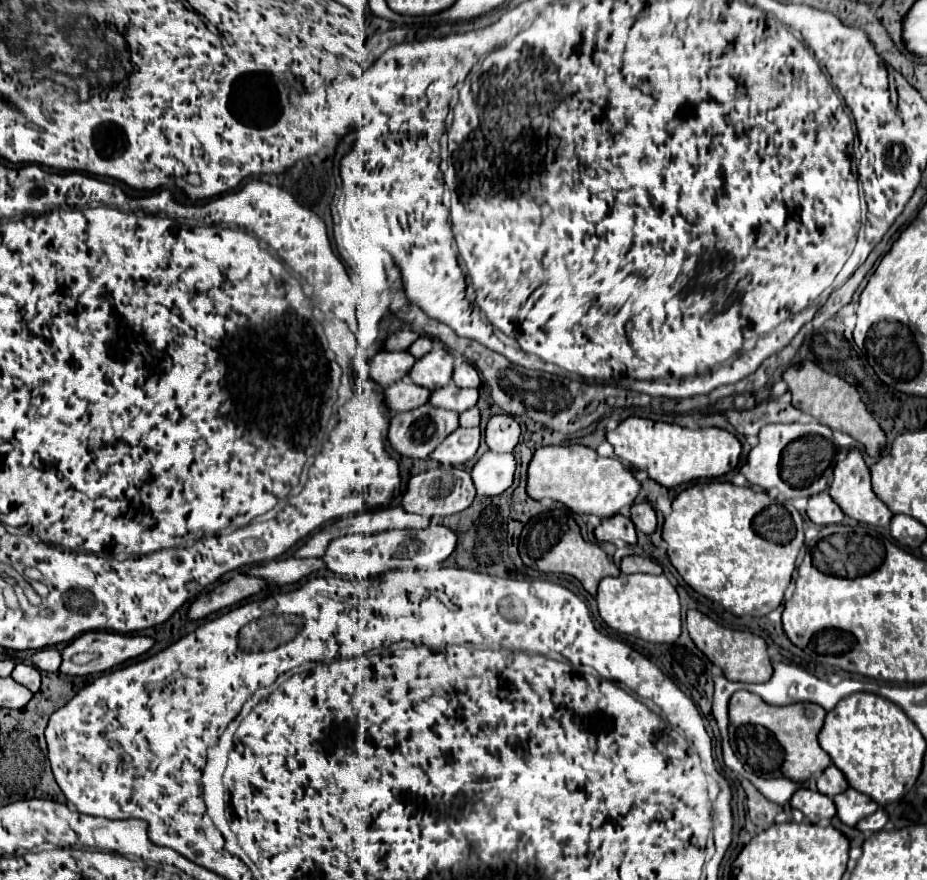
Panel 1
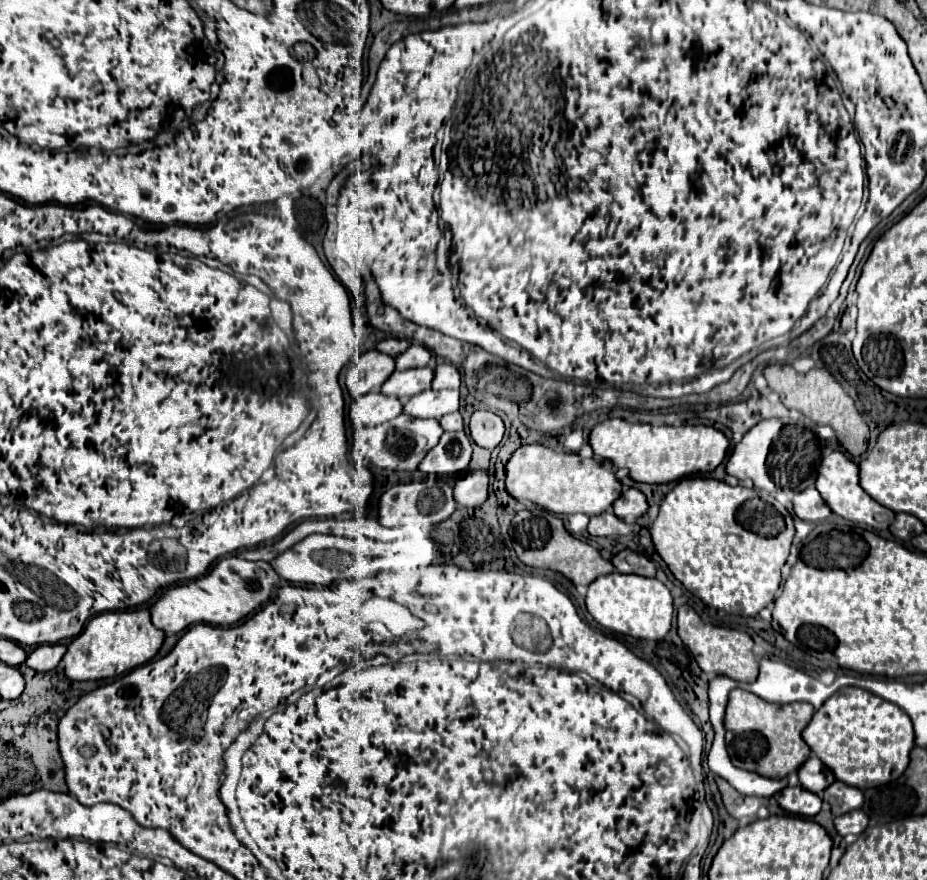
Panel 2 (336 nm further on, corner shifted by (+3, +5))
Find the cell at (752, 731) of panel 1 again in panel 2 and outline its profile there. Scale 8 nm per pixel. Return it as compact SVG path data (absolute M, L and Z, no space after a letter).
M732 690L726 706L724 726L726 726L726 748L730 760L750 772L758 772L760 776L780 780L790 772L796 772L806 758L810 756L810 748L802 740L802 730L812 720L814 708L806 702L794 704L770 704L756 694L746 690Z

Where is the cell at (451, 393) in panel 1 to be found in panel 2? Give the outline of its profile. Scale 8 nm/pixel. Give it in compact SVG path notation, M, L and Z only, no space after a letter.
M426 390L418 396L412 396L404 404L404 414L412 416L412 418L440 420L442 416L456 412L456 410L458 410L458 390L454 390L454 392L450 392L450 390L442 390L442 392Z

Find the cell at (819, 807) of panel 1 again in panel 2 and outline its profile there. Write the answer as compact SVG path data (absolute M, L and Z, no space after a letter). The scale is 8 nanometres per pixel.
M786 786L780 792L776 792L774 798L786 812L792 812L798 816L814 816L820 812L820 806L822 806L820 796L808 792L802 786Z

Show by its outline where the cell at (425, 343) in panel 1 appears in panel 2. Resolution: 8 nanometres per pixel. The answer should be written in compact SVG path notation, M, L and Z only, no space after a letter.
M412 344L406 352L402 352L402 356L396 356L395 369L396 370L410 370L410 368L420 368L430 364L432 354L426 346L422 344Z

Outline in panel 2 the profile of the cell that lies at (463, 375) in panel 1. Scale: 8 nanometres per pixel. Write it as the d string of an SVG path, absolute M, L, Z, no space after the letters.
M438 362L434 368L434 380L432 390L444 390L444 388L458 388L460 386L460 372L450 362Z

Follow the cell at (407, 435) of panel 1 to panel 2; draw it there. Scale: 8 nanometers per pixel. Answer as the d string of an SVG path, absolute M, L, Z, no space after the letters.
M400 414L398 418L394 418L386 424L356 430L354 440L352 440L352 458L360 466L374 464L374 466L386 468L386 470L412 472L418 468L418 464L428 454L428 450L432 450L438 444L442 432L444 430L440 428L440 424L436 420L418 420L418 418L410 418L406 414Z

